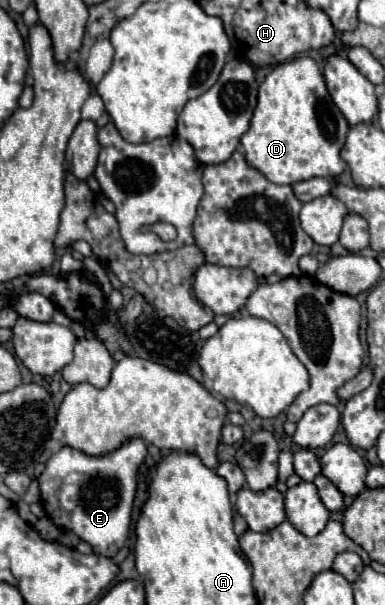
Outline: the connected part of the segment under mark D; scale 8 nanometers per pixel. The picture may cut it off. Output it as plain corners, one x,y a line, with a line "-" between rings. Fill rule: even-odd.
295,58
275,66
259,84
257,106
241,146
247,162
273,184
295,184
315,176
335,178
347,168
339,156
347,130
349,122
331,102
319,64
313,58

